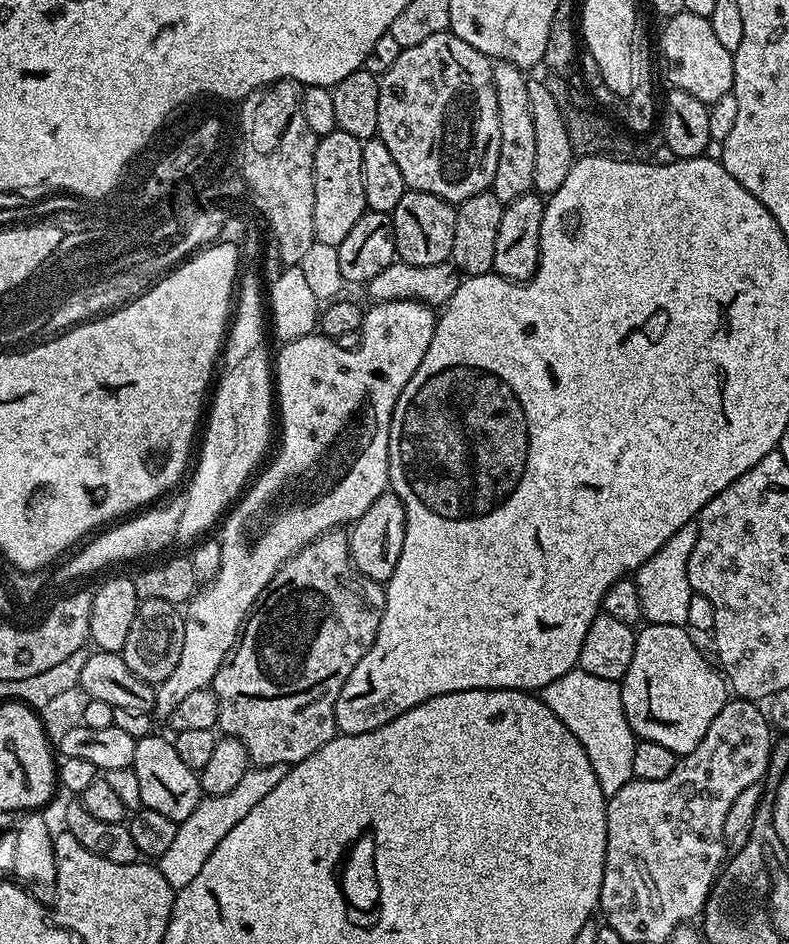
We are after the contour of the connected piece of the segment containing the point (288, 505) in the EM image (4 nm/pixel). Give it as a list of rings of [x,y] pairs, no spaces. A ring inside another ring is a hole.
[[[417,300],[379,301],[373,303],[372,306],[373,308],[369,312],[367,309],[363,313],[355,348],[344,348],[335,339],[323,334],[313,334],[311,336],[303,336],[297,340],[289,340],[281,347],[284,349],[277,356],[275,353],[274,404],[278,409],[278,444],[280,440],[281,448],[277,450],[276,457],[274,457],[274,452],[271,459],[259,469],[258,475],[245,487],[242,495],[235,501],[234,507],[223,517],[222,523],[219,525],[218,539],[222,552],[222,562],[218,566],[218,574],[207,581],[186,605],[186,611],[183,613],[185,637],[182,639],[182,654],[179,655],[178,666],[171,671],[170,676],[165,681],[155,685],[156,707],[154,712],[157,717],[167,718],[170,714],[174,714],[177,706],[188,695],[194,694],[194,690],[202,690],[211,685],[214,674],[218,674],[218,666],[222,666],[226,654],[232,652],[232,648],[239,640],[240,629],[244,627],[244,620],[248,617],[248,613],[252,611],[254,602],[262,594],[262,590],[266,590],[266,586],[272,581],[274,574],[278,574],[280,567],[296,551],[300,548],[305,548],[307,544],[314,542],[322,534],[343,529],[358,518],[362,518],[362,514],[366,514],[366,510],[370,510],[370,506],[374,506],[374,498],[381,496],[389,487],[388,447],[390,446],[390,422],[394,414],[394,406],[396,405],[398,394],[402,394],[406,382],[410,382],[410,378],[414,378],[414,370],[418,370],[418,366],[430,346],[430,338],[434,338],[437,313],[428,305]]]

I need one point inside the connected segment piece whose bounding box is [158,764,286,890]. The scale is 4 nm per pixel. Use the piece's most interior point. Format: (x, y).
(214, 817)

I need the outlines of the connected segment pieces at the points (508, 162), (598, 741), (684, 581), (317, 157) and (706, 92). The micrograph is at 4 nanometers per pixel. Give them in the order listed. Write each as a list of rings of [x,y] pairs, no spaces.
[[[493,63],[492,85],[498,102],[498,170],[492,179],[491,192],[505,202],[533,191],[534,182],[534,114],[530,114],[529,77],[513,64]]]
[[[577,666],[562,674],[562,678],[554,678],[554,682],[547,684],[542,690],[542,699],[550,710],[554,710],[558,722],[582,742],[582,750],[586,750],[586,758],[590,758],[590,766],[594,766],[598,786],[602,786],[606,798],[618,794],[622,786],[632,781],[638,737],[626,718],[617,681],[588,674]]]
[[[695,522],[682,526],[674,538],[670,538],[642,566],[636,569],[634,579],[638,590],[640,615],[649,624],[666,626],[684,626],[689,622],[694,593],[688,577],[690,553],[694,551],[694,542],[698,542],[698,526]]]
[[[342,131],[331,132],[319,137],[314,150],[314,234],[317,244],[334,246],[340,244],[354,230],[354,222],[362,218],[368,207],[366,202],[366,186],[362,186],[362,150],[363,143],[354,134],[346,134]]]
[[[684,11],[663,21],[662,27],[658,56],[664,59],[664,76],[672,88],[694,94],[694,98],[709,106],[731,93],[734,82],[733,53],[726,50],[726,46],[722,46],[722,41],[714,35],[714,26],[710,26],[707,16]]]

